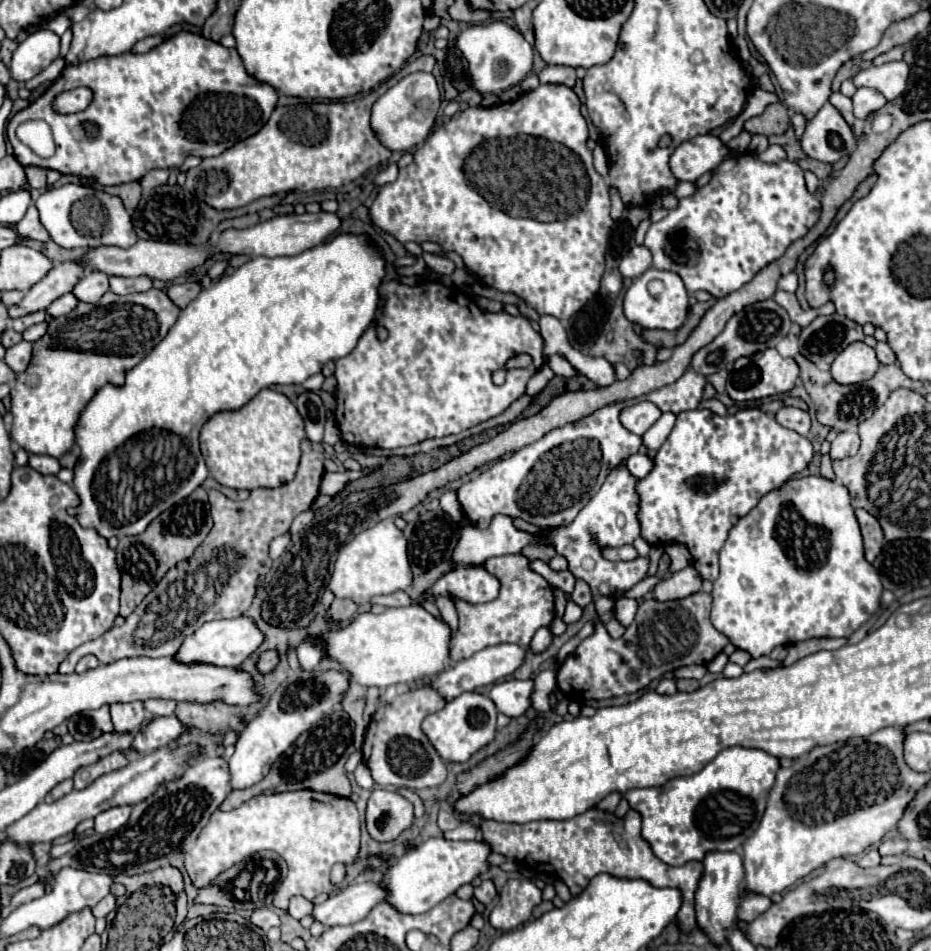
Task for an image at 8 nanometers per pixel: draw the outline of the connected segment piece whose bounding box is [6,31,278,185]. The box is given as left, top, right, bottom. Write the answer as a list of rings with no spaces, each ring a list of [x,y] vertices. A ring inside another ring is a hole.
[[[182,31],[142,55],[122,53],[114,57],[98,57],[98,59],[90,59],[78,65],[64,67],[58,79],[36,101],[32,101],[26,109],[16,113],[8,121],[6,133],[14,147],[16,161],[24,167],[34,165],[34,167],[44,167],[44,169],[56,169],[66,175],[90,177],[98,181],[100,185],[120,185],[120,183],[138,181],[138,177],[142,177],[144,173],[152,169],[178,167],[188,155],[214,157],[214,155],[224,153],[238,141],[254,135],[268,121],[272,109],[276,107],[276,101],[278,101],[278,93],[270,85],[260,83],[246,73],[236,49],[226,49],[220,43],[210,41],[202,35]],[[76,87],[88,87],[94,95],[92,103],[80,113],[72,113],[72,115],[56,113],[52,109],[52,99],[58,93],[70,91]],[[32,119],[46,121],[52,129],[56,153],[50,159],[38,157],[30,147],[26,147],[16,137],[16,127]],[[86,125],[92,125],[98,131],[98,135],[90,139],[84,129]]]

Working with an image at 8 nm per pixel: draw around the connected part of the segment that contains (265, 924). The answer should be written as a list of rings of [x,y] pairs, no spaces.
[[[262,907],[262,909],[256,909],[256,911],[252,913],[250,921],[252,921],[254,925],[258,925],[260,929],[264,929],[264,931],[268,931],[270,927],[276,927],[276,925],[280,925],[280,919],[278,919],[278,915],[276,915],[272,909],[266,909],[266,907]]]

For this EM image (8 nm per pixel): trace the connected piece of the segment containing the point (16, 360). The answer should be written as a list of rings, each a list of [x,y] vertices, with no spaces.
[[[20,341],[18,345],[6,349],[6,355],[4,355],[4,363],[14,371],[14,373],[20,373],[28,367],[30,363],[30,357],[32,357],[32,345],[28,341]]]

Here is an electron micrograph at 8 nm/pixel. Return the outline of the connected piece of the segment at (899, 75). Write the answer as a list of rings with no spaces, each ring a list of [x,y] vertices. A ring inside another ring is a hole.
[[[888,61],[880,67],[872,65],[870,69],[862,69],[854,77],[854,85],[872,87],[880,91],[888,101],[892,101],[906,89],[908,75],[910,75],[910,67],[906,61]]]

